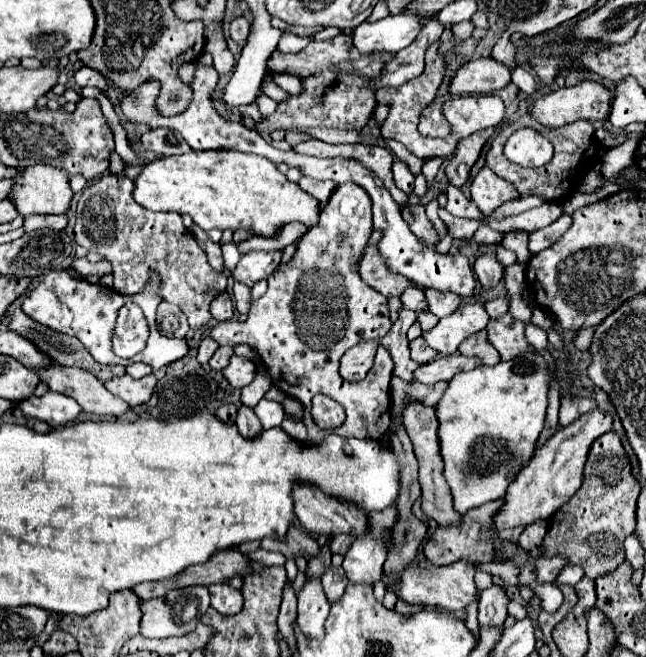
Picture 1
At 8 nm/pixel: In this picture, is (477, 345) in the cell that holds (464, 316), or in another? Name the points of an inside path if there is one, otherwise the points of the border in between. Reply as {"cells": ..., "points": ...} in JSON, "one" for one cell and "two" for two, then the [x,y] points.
{"cells":"two","points":[[458,352],[459,345],[461,345],[461,343],[465,341],[465,339],[468,339],[471,335],[478,333],[483,329],[486,329]]}

